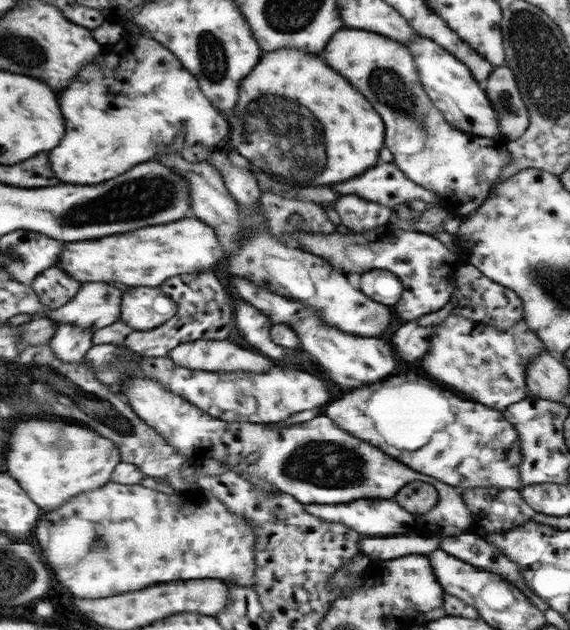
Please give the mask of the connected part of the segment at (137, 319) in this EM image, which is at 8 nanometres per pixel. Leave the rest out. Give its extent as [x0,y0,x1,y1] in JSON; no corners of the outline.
[120,286,179,331]

